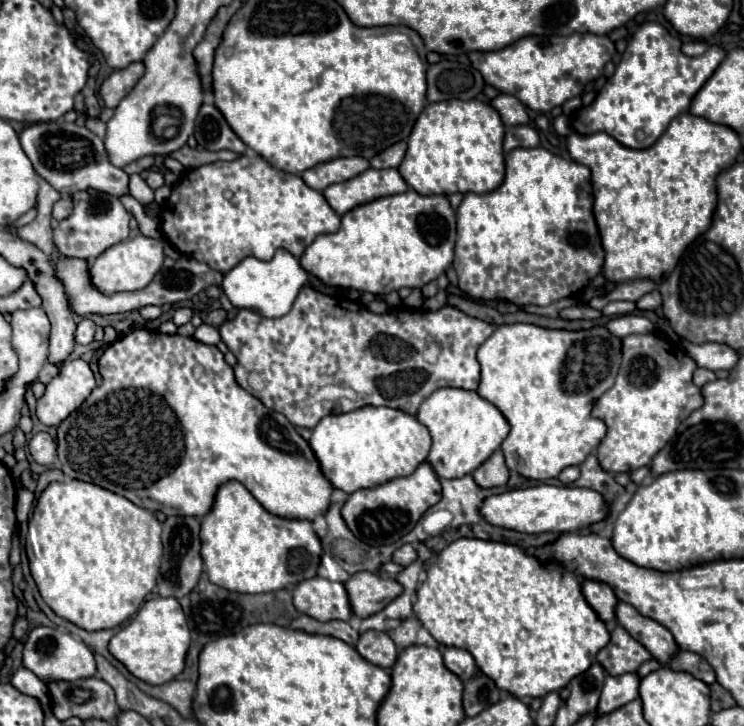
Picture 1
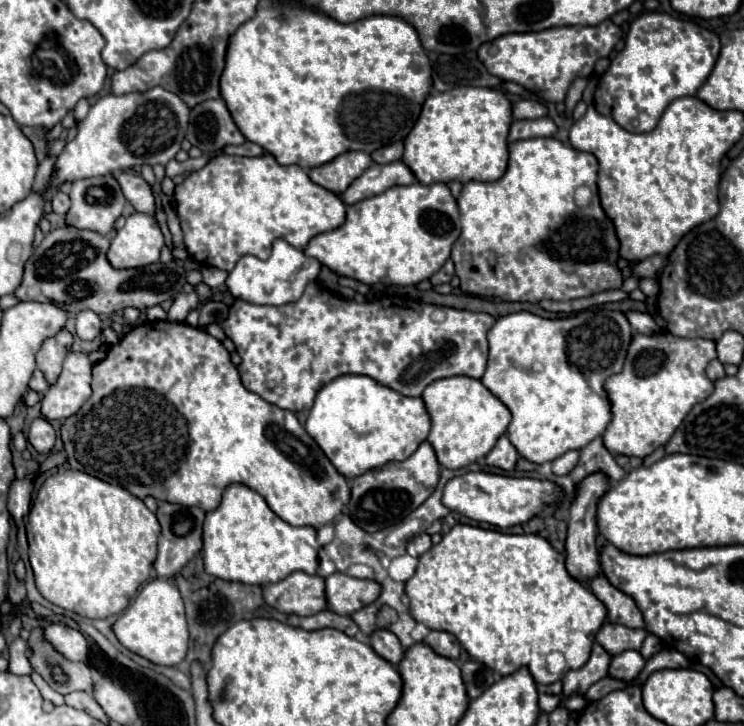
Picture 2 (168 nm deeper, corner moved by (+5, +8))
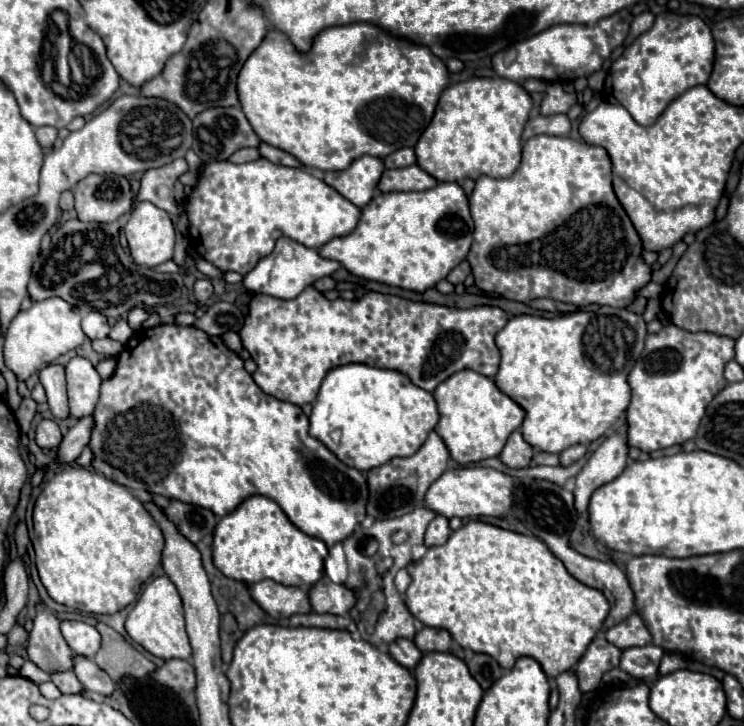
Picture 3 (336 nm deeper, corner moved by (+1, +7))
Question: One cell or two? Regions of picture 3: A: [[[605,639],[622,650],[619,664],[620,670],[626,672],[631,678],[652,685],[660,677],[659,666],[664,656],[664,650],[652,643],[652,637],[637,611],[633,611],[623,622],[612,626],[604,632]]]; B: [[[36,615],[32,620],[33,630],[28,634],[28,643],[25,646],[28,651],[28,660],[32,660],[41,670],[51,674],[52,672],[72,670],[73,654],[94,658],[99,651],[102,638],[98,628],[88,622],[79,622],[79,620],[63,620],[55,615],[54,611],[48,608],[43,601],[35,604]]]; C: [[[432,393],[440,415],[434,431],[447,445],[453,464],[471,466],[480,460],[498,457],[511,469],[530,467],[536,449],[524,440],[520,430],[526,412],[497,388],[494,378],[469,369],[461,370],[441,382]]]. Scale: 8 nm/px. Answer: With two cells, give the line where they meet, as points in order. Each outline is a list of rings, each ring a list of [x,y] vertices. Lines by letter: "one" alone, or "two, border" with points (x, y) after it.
A: two, border (651, 643), (633, 645), (622, 650)
B: two, border (61, 621), (59, 624), (60, 634), (73, 653)
C: two, border (519, 429), (515, 429), (509, 435), (498, 457)

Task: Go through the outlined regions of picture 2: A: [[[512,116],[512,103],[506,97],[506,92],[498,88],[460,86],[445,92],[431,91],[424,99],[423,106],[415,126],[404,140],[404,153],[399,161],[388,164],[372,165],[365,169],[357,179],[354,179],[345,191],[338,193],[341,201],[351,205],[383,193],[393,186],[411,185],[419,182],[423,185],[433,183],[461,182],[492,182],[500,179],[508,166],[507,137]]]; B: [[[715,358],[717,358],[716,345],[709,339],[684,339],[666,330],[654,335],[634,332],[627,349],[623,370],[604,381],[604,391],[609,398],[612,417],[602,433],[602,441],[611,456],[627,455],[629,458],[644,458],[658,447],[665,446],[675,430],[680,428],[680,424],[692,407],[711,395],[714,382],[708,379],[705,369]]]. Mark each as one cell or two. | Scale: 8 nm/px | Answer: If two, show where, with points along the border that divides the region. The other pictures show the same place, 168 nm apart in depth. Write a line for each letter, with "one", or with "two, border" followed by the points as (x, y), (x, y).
A: two, border (399, 160), (410, 170), (416, 181)
B: one

